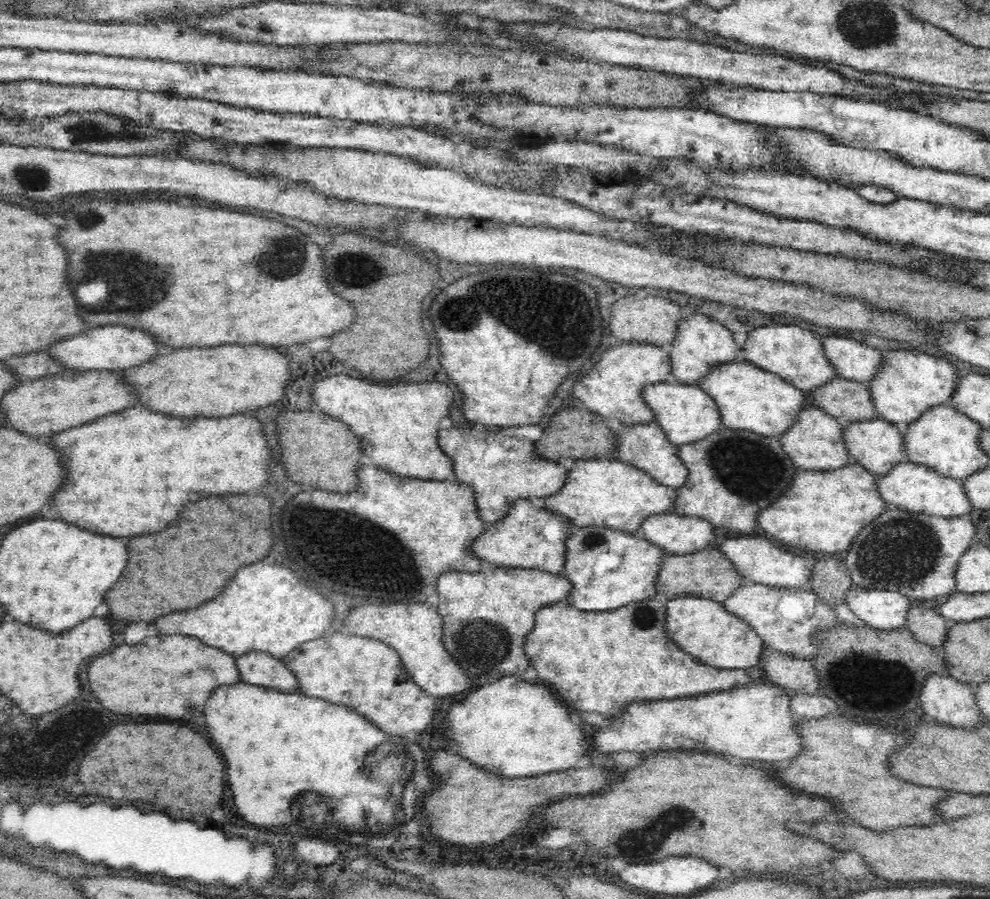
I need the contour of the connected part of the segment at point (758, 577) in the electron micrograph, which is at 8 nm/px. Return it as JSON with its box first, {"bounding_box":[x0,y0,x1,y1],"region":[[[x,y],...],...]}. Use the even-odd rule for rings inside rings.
{"bounding_box":[718,538,811,589],"region":[[[728,538],[726,542],[722,542],[718,550],[732,562],[743,582],[778,588],[802,589],[806,587],[806,580],[811,576],[810,568],[806,565],[806,560],[800,553],[786,550],[786,548],[780,550],[770,540],[764,540],[764,538]]]}

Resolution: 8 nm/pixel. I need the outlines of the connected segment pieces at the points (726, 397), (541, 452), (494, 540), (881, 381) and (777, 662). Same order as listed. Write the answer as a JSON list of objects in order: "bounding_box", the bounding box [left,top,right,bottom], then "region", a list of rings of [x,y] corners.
[{"bounding_box":[697,359,809,436],"region":[[[742,359],[732,363],[722,363],[720,367],[710,370],[704,378],[698,380],[697,386],[708,393],[718,405],[722,426],[728,429],[734,428],[734,430],[750,430],[750,432],[764,434],[764,436],[784,435],[791,428],[792,422],[796,420],[797,414],[800,414],[800,410],[809,405],[805,391],[784,382],[784,379],[777,374],[769,373],[767,370],[753,366]]]},{"bounding_box":[534,408,617,469],"region":[[[562,408],[552,420],[550,426],[544,430],[544,436],[534,442],[534,453],[538,454],[540,459],[551,460],[565,469],[578,459],[594,459],[604,457],[604,452],[609,453],[616,446],[617,436],[615,432],[609,428],[606,420],[596,415],[592,411],[572,410],[572,412],[564,412],[564,410],[572,410],[572,408]]]},{"bounding_box":[471,498,571,573],"region":[[[516,498],[508,506],[504,518],[488,526],[472,542],[471,552],[487,567],[518,566],[540,568],[552,573],[559,573],[564,566],[564,542],[571,534],[569,520],[544,508],[536,508],[527,498]]]},{"bounding_box":[868,350,958,427],"region":[[[892,350],[888,355],[883,354],[880,367],[868,383],[876,416],[901,427],[914,422],[924,414],[924,410],[950,401],[956,388],[958,372],[956,366],[946,359],[926,353],[912,354],[905,350]]]},{"bounding_box":[764,647,818,696],"region":[[[764,647],[764,672],[768,680],[772,684],[784,687],[790,696],[793,692],[800,692],[800,694],[818,694],[818,674],[814,670],[814,662],[804,658],[794,658],[790,654],[774,650],[772,648]]]}]

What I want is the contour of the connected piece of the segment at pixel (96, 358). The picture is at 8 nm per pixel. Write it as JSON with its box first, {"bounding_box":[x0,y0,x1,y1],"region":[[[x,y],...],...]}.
{"bounding_box":[50,325,158,371],"region":[[[106,325],[102,328],[88,328],[86,332],[80,332],[78,336],[72,336],[68,340],[54,344],[50,348],[50,354],[52,354],[52,359],[56,359],[62,368],[74,369],[75,371],[114,371],[144,364],[156,356],[156,350],[158,350],[158,344],[146,332],[132,330],[126,326]]]}

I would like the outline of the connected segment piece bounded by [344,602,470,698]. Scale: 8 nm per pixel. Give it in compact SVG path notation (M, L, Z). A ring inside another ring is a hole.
M429 602L418 604L390 604L390 606L378 606L378 604L362 604L354 608L344 622L345 628L350 628L354 636L362 638L376 638L386 642L390 648L394 648L400 654L402 665L408 670L408 674L414 678L414 682L430 696L444 698L460 694L468 688L470 678L456 664L444 643L442 643L442 617L436 610L436 605Z

